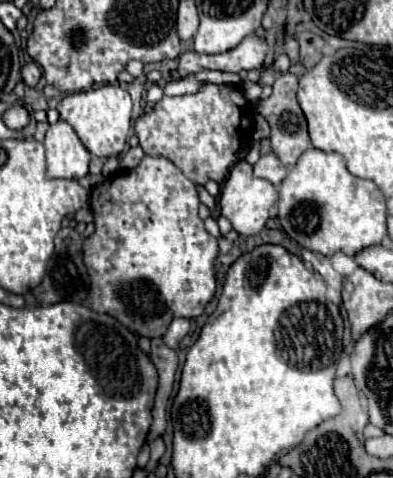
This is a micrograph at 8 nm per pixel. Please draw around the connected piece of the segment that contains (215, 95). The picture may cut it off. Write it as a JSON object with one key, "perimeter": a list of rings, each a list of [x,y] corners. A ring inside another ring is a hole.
{"perimeter":[[[204,83],[192,95],[162,97],[152,113],[136,119],[134,131],[146,155],[170,159],[194,185],[206,185],[210,179],[222,183],[252,131],[252,105],[234,85]]]}

